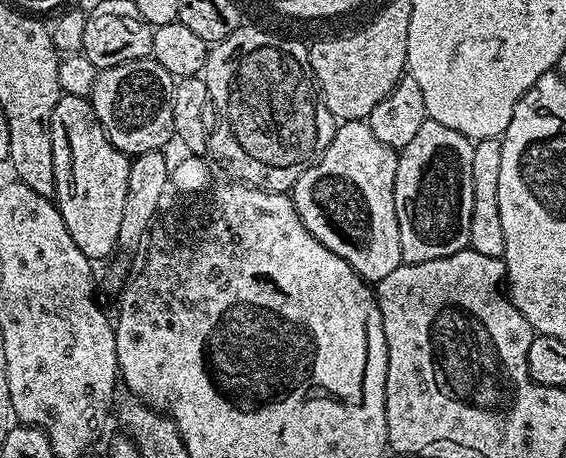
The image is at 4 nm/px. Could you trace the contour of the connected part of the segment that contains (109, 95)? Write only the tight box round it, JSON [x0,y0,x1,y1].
[90,58,174,158]

